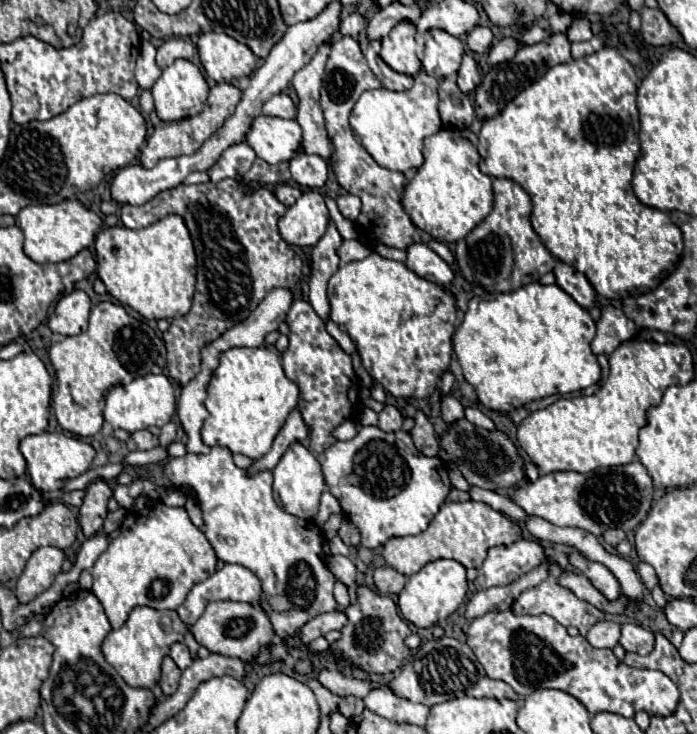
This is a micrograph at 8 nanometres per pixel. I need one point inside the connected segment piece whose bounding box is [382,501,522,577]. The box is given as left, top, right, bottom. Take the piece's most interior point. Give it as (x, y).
(464, 532)

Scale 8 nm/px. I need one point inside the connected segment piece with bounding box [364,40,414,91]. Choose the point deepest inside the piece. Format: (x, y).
(388, 77)

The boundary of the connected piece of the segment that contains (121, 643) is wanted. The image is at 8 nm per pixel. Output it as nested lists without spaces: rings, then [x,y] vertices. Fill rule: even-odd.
[[[134,607],[128,621],[106,635],[102,643],[102,653],[106,661],[118,671],[118,675],[130,687],[154,689],[160,681],[160,665],[162,659],[168,655],[170,645],[176,641],[184,641],[188,625],[182,623],[176,611],[158,611],[150,607]]]

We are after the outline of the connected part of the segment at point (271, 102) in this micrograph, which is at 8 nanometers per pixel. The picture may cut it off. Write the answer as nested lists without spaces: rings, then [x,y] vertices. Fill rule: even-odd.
[[[278,93],[272,99],[268,99],[262,107],[264,115],[272,115],[272,117],[280,117],[280,119],[294,119],[296,115],[296,107],[292,103],[292,99],[286,93]]]

